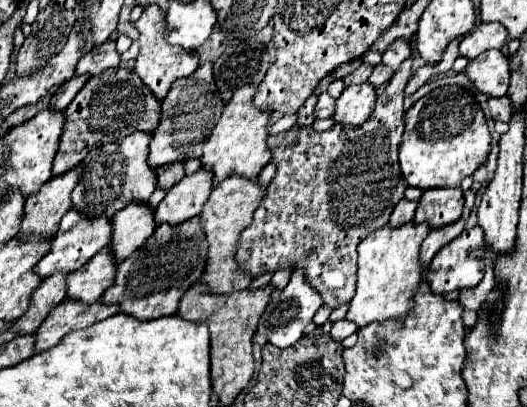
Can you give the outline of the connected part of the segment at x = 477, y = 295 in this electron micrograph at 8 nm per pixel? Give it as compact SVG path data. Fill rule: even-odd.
M486 249L483 252L483 262L485 265L484 279L472 287L472 289L462 289L460 291L460 303L464 309L474 309L478 311L478 307L482 307L486 303L486 297L490 293L490 289L494 289L495 286L495 276L493 272L493 266L491 263L492 252L490 249Z

